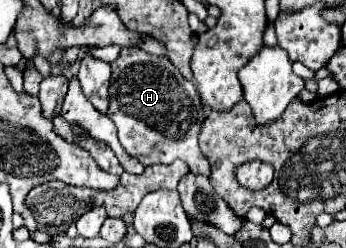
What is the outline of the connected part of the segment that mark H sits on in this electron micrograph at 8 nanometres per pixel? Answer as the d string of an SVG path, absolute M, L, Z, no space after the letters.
M123 48L119 58L111 64L111 84L109 84L109 108L107 116L117 126L117 136L121 146L129 156L137 158L143 166L151 164L171 164L173 160L187 162L193 174L209 176L209 162L201 154L197 136L205 120L201 96L193 82L185 80L179 70L165 56L151 56L139 48Z

